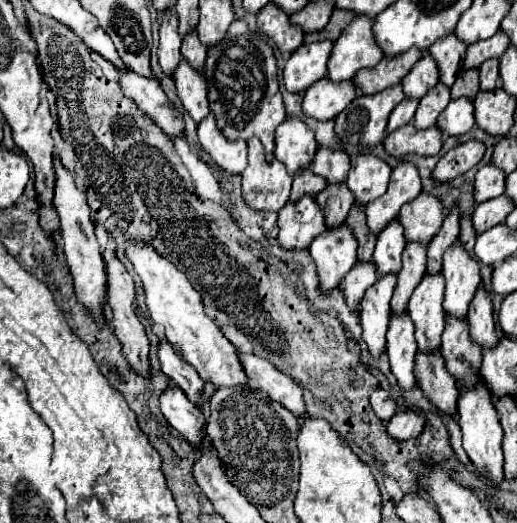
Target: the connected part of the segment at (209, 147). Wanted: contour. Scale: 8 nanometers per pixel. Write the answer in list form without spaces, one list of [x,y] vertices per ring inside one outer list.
[[[209,112],[197,126],[199,142],[205,152],[229,174],[241,174],[247,164],[247,142],[245,140],[229,140],[217,128],[213,112]]]

